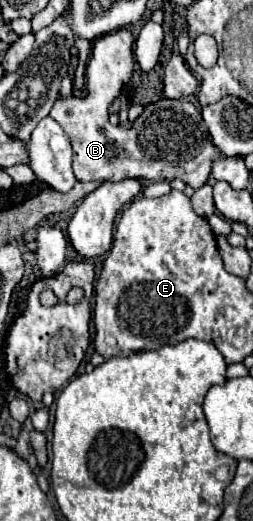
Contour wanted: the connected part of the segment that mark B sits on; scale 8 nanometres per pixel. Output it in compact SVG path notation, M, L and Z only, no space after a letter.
M126 29L112 31L98 41L94 41L92 55L86 67L87 97L58 97L54 103L50 117L56 119L66 135L70 137L72 149L74 149L74 175L78 181L122 181L122 179L144 179L144 181L172 181L182 179L186 185L200 189L206 179L212 173L212 163L222 159L224 155L214 149L214 143L210 141L210 133L206 129L206 123L202 121L202 115L198 107L190 101L172 101L172 99L160 99L158 103L146 105L142 115L130 125L110 125L108 108L112 101L122 93L124 85L132 77L134 69L134 53L132 53L134 37Z

